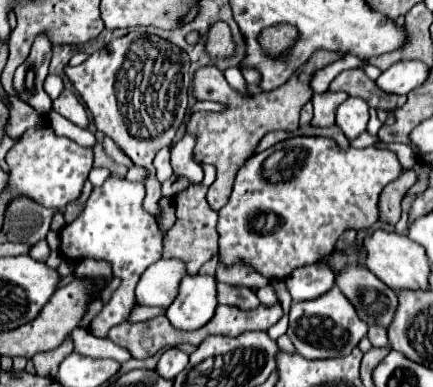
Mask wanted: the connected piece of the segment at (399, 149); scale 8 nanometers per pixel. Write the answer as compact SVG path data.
M379 141L378 143L376 143L375 147L388 149L388 150L394 152L397 155L401 165L405 169L413 168L413 166L417 162L415 153L406 144L403 144L403 143L384 143L382 141Z

